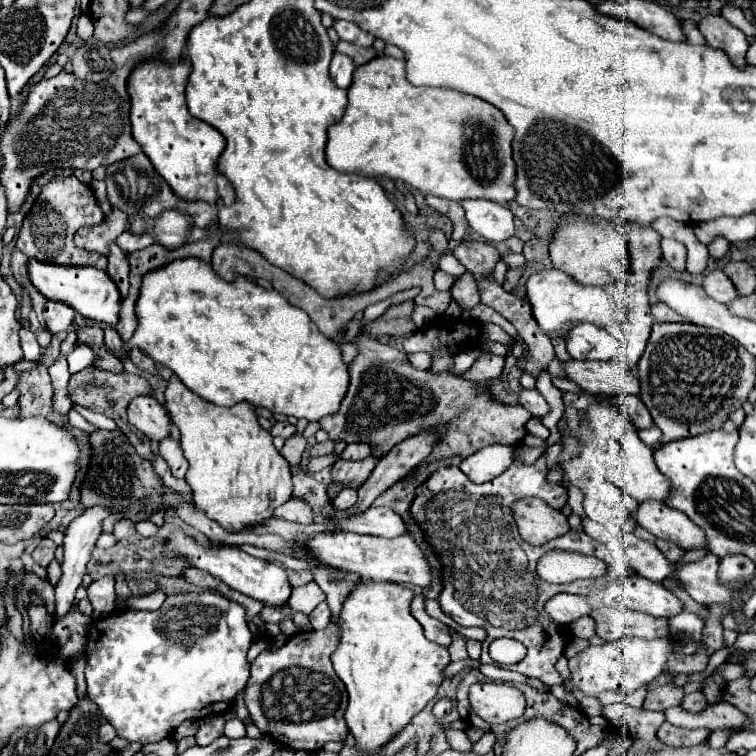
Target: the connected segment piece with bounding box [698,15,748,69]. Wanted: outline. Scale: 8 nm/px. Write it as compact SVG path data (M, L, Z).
M708 15L698 23L700 33L706 37L706 43L714 49L722 49L734 67L746 67L748 41L746 35L730 25L722 15Z

